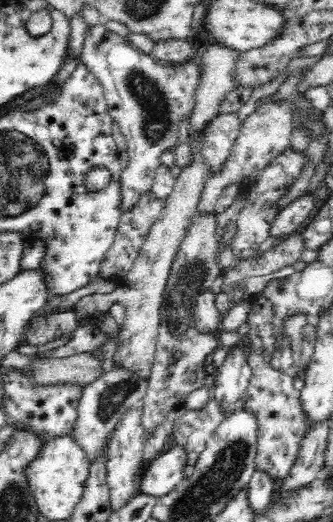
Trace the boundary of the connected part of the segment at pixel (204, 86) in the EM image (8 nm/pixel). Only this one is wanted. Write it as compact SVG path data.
M211 45L201 48L200 55L204 70L196 90L196 108L190 118L190 136L201 130L213 116L221 114L221 103L229 92L236 89L233 84L236 50Z

